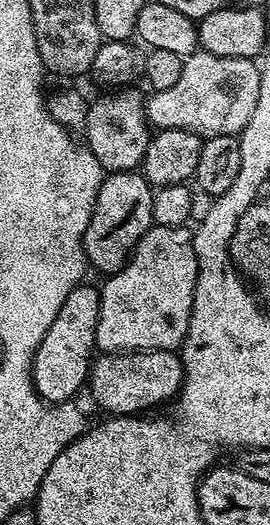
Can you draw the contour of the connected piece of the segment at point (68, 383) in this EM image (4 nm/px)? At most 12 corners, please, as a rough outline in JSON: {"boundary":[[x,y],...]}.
{"boundary":[[75,287],[32,358],[45,403],[66,403],[97,354],[100,287]]}

